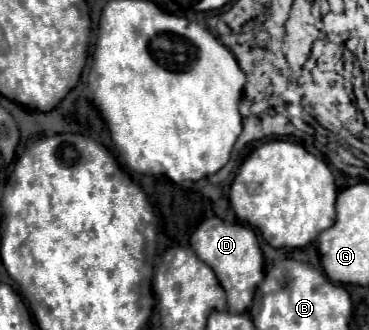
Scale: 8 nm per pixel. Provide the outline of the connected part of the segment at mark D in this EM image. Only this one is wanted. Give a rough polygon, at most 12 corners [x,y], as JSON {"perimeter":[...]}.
{"perimeter":[[210,217],[190,247],[214,269],[228,311],[244,313],[264,277],[254,231]]}

